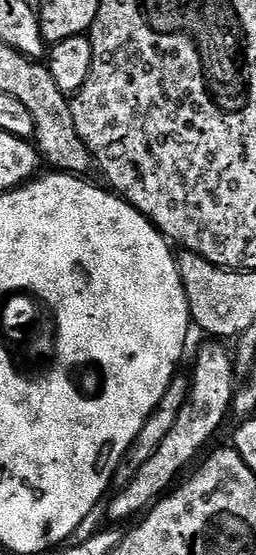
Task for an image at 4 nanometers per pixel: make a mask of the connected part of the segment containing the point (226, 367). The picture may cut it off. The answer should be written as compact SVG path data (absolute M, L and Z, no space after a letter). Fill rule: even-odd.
M208 338L203 342L205 344L197 350L196 361L192 364L188 397L178 414L178 422L174 422L174 427L170 429L170 434L166 434L162 446L158 446L158 450L154 450L154 455L144 463L142 470L138 470L134 482L119 489L115 493L117 496L112 501L111 499L107 501L108 516L112 519L109 521L120 522L116 520L128 520L136 515L139 517L141 513L151 508L201 459L202 453L209 447L207 444L215 438L216 431L224 424L224 419L230 416L232 398L238 387L232 356L224 345L227 343L219 339Z

